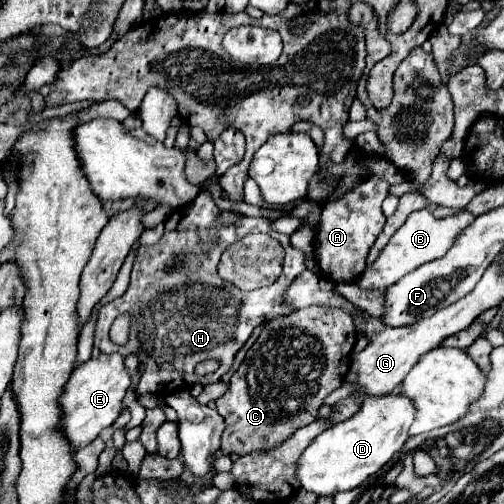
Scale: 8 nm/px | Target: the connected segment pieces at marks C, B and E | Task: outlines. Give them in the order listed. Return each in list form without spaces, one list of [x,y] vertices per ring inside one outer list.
[[[311,305],[267,321],[245,361],[231,375],[229,391],[217,399],[217,411],[227,423],[221,451],[247,455],[277,449],[297,429],[315,421],[323,399],[343,383],[355,341],[353,319],[339,307]]]
[[[427,209],[411,213],[407,217],[407,221],[397,229],[397,233],[389,239],[389,243],[385,245],[385,249],[381,251],[377,261],[373,265],[367,265],[367,269],[359,277],[357,285],[361,289],[381,289],[381,287],[389,287],[389,285],[397,283],[403,275],[411,273],[419,265],[443,257],[451,249],[451,243],[455,243],[459,233],[463,233],[463,229],[467,229],[473,221],[475,221],[475,217],[467,209],[463,209],[451,217],[443,217],[443,219],[435,219]]]
[[[101,353],[97,359],[91,357],[71,373],[59,405],[63,411],[61,429],[75,449],[89,445],[105,427],[115,423],[123,411],[123,397],[129,387],[131,375],[125,367],[125,357],[119,353]]]

